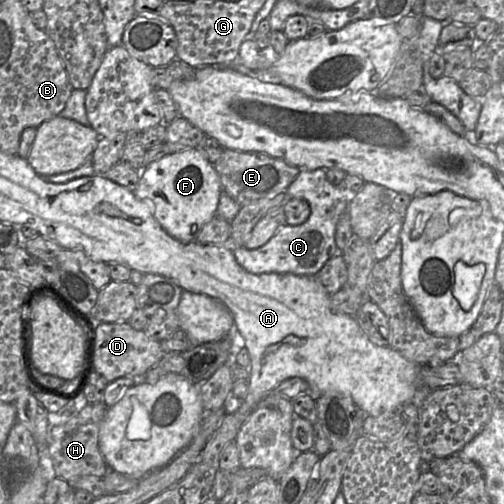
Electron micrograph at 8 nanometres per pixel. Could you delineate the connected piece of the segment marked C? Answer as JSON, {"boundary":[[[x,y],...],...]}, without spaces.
{"boundary":[[[326,169],[300,170],[286,190],[287,198],[305,200],[310,206],[309,218],[302,224],[280,227],[263,246],[248,250],[233,248],[236,262],[247,272],[255,275],[267,273],[291,273],[299,276],[315,276],[325,263],[336,256],[339,250],[335,243],[336,225],[347,211],[350,195],[343,186],[332,185],[326,177]]]}

